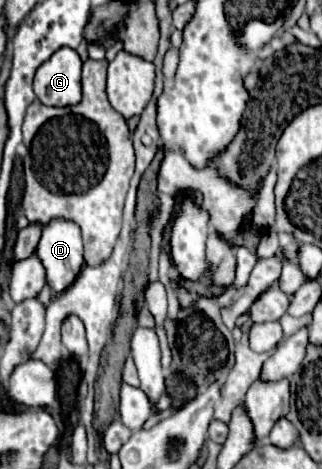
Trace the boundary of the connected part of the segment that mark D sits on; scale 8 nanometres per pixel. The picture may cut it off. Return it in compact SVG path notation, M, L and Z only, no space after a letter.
M51 220L43 228L35 254L45 268L51 290L57 294L67 290L85 264L79 226L67 220Z

